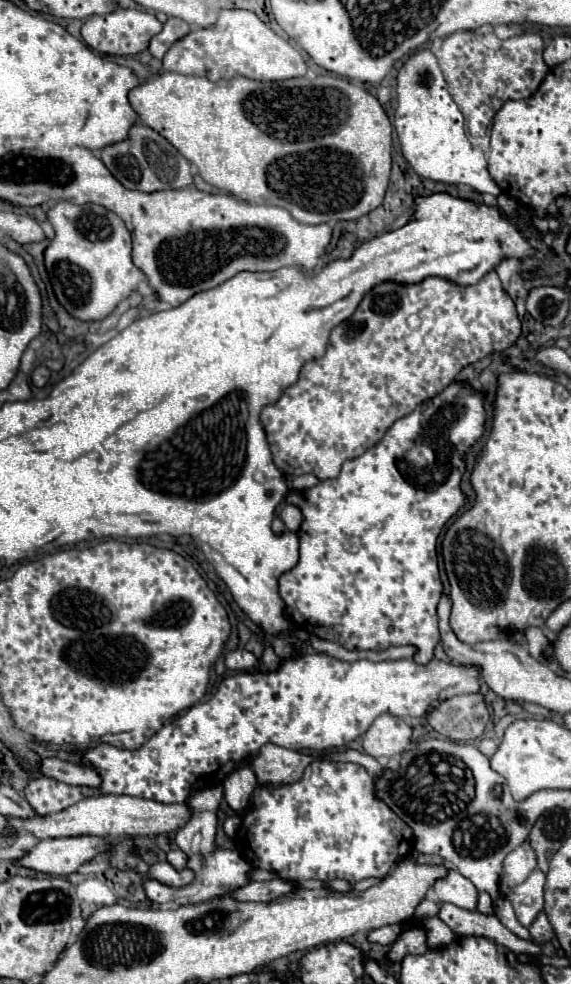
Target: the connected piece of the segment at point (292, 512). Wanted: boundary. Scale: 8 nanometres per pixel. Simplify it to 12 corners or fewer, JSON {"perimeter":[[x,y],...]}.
{"perimeter":[[286,505],[280,518],[290,531],[302,523],[296,505]]}

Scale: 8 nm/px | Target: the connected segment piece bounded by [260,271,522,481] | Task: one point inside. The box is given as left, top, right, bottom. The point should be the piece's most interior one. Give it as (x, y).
(378, 366)

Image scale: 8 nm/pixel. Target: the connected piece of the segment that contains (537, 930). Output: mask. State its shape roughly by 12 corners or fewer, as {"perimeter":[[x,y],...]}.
{"perimeter":[[546,913],[530,925],[532,939],[542,945],[552,939]]}

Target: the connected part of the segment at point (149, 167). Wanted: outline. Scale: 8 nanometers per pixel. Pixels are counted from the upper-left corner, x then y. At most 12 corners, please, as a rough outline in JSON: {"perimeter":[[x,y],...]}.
{"perimeter":[[154,129],[130,137],[100,153],[128,189],[192,185],[190,163]]}

